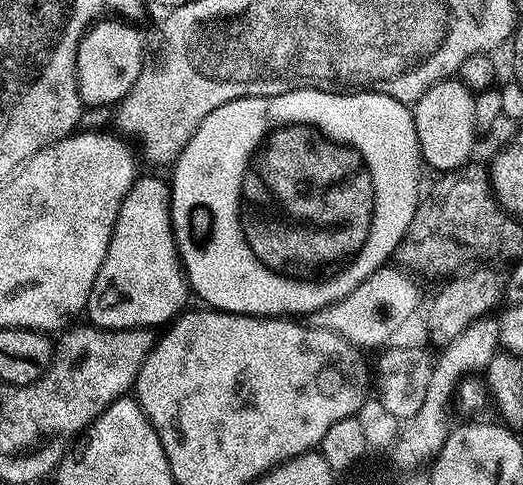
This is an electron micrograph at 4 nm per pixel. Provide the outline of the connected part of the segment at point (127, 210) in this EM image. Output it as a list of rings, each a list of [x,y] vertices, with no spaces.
[[[139,175],[120,206],[120,214],[116,218],[116,226],[108,242],[106,257],[100,266],[100,274],[96,274],[96,282],[84,309],[85,315],[90,315],[89,323],[96,328],[153,329],[154,324],[169,325],[170,321],[187,307],[186,292],[188,296],[186,277],[170,225],[170,185],[163,177],[161,180],[158,176]]]

